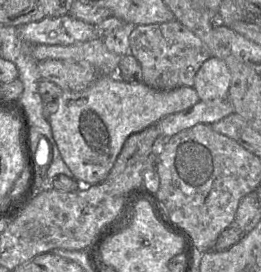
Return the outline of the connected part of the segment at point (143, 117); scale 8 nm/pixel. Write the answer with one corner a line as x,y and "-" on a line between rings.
100,75
83,91
63,91
57,110
50,115
54,140
65,164
82,186
107,179
130,135
141,132
162,118
187,110
200,101
193,87
156,90
144,82
126,82
117,75

